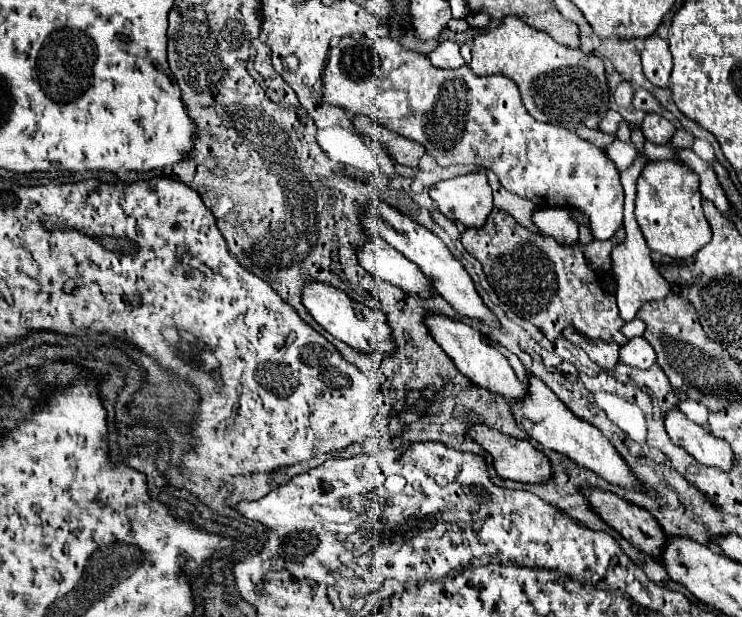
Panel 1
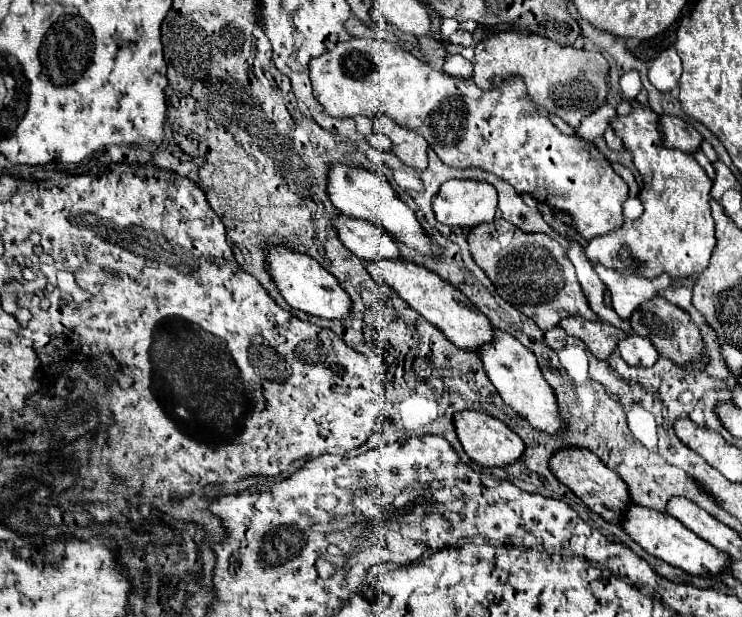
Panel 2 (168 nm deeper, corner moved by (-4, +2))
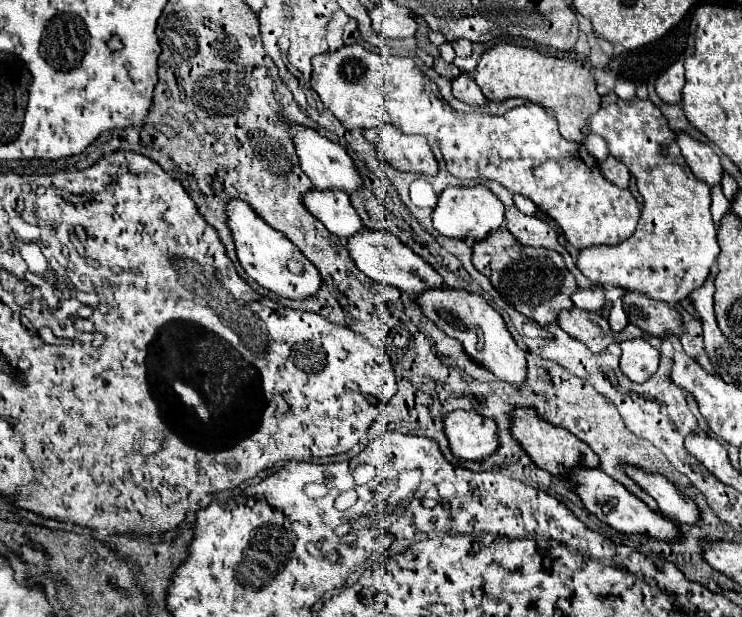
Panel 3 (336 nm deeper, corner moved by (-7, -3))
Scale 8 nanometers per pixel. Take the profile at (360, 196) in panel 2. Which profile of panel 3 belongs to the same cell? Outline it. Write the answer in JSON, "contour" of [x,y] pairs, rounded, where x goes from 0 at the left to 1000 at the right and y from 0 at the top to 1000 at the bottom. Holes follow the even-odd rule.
{"contour":[[[392,204],[392,220],[400,240],[400,253],[403,253],[403,266],[408,272],[408,279],[416,285],[422,305],[433,305],[433,308],[460,308],[465,314],[484,314],[484,308],[489,308],[489,292],[484,276],[478,272],[473,253],[468,250],[468,243],[460,233],[451,233],[441,224],[435,224],[430,214],[425,214],[422,207],[408,207],[408,204]]]}

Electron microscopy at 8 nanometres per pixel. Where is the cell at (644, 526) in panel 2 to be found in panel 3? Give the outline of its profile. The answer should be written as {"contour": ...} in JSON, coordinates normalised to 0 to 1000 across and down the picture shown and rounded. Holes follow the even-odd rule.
{"contour":[[[775,759],[770,768],[770,781],[772,781],[772,794],[780,801],[788,823],[799,830],[810,846],[826,853],[834,865],[872,865],[899,882],[915,875],[918,862],[912,849],[907,849],[902,840],[891,836],[888,830],[877,827],[867,810],[858,810],[858,804],[853,804],[848,794],[842,794],[837,784],[832,784],[832,778],[826,778],[815,765]]]}

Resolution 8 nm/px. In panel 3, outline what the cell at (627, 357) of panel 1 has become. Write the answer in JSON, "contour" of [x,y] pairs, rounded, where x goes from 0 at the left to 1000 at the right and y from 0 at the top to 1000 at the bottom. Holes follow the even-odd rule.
{"contour":[[[872,551],[837,554],[837,600],[853,619],[875,616],[891,587],[891,574]]]}

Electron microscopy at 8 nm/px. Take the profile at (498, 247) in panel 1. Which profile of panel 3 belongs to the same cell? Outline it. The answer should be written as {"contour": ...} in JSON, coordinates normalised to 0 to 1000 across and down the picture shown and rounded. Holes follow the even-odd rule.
{"contour":[[[667,373],[654,389],[640,392],[637,431],[662,454],[664,467],[683,493],[697,499],[697,506],[708,509],[710,515],[718,515],[726,528],[748,522],[756,502],[767,502],[772,496],[770,480],[780,470],[775,447],[764,438],[753,408],[705,399],[686,373]]]}

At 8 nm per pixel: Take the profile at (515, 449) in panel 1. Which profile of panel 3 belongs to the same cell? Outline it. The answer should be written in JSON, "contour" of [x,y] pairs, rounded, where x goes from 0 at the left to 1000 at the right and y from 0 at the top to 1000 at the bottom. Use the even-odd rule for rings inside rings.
{"contour":[[[613,665],[600,674],[600,703],[621,746],[654,746],[673,726],[670,687],[643,668]]]}

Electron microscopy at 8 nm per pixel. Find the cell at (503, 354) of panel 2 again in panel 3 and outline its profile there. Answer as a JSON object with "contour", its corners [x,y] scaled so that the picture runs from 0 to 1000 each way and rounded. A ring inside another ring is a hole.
{"contour":[[[602,467],[602,470],[575,470],[562,483],[562,489],[578,519],[584,519],[602,545],[616,548],[624,558],[627,571],[648,593],[659,596],[659,603],[664,603],[670,616],[681,616],[694,629],[708,626],[710,619],[708,571],[689,548],[675,509],[664,502],[648,480]]]}

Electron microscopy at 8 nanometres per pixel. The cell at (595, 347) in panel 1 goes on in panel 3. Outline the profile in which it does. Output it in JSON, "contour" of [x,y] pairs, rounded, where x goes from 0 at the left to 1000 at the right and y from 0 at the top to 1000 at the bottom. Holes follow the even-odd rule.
{"contour":[[[770,499],[767,506],[756,506],[753,509],[751,525],[767,545],[772,545],[780,554],[786,554],[799,574],[815,571],[821,558],[842,554],[842,551],[853,551],[853,548],[872,548],[875,558],[880,558],[883,564],[891,564],[891,551],[885,551],[883,545],[869,541],[867,535],[856,532],[853,525],[848,525],[837,538],[826,538],[821,532],[821,522],[807,506],[791,506],[791,502]]]}

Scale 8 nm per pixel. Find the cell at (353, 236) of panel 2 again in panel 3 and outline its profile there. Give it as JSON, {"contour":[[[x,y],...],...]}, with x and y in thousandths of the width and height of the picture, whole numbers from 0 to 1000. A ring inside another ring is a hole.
{"contour":[[[419,308],[408,318],[411,337],[435,360],[435,366],[460,389],[492,373],[484,347],[476,340],[465,311],[433,311]]]}

